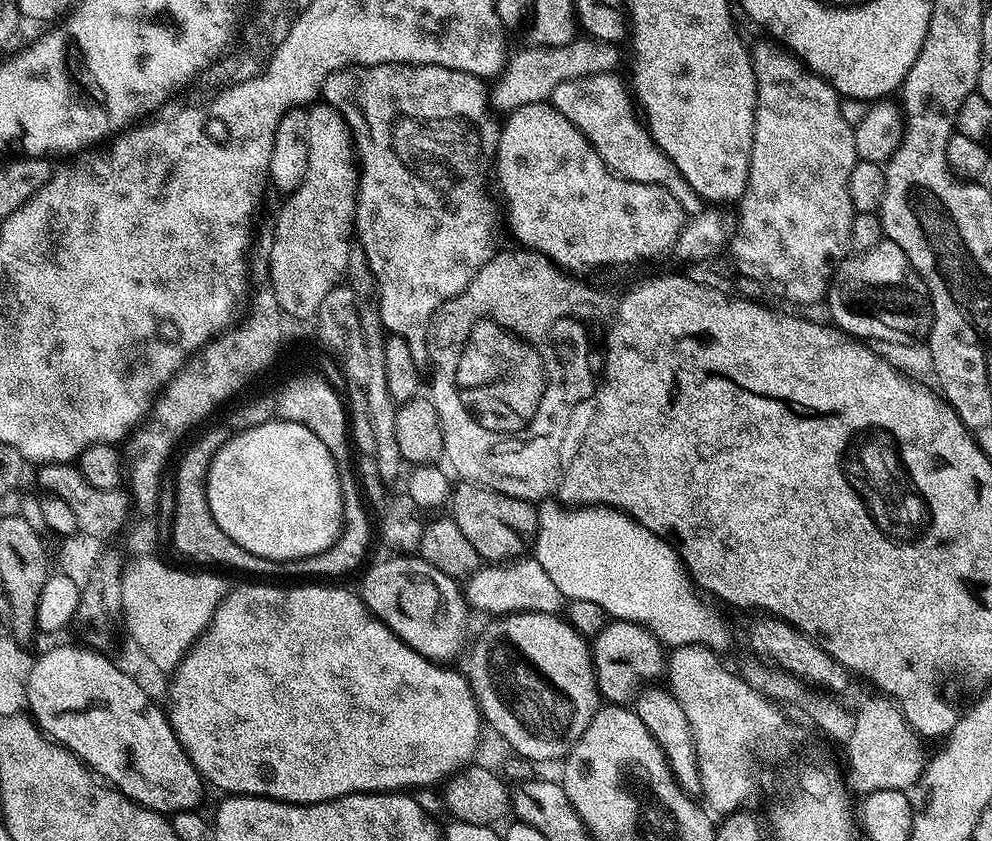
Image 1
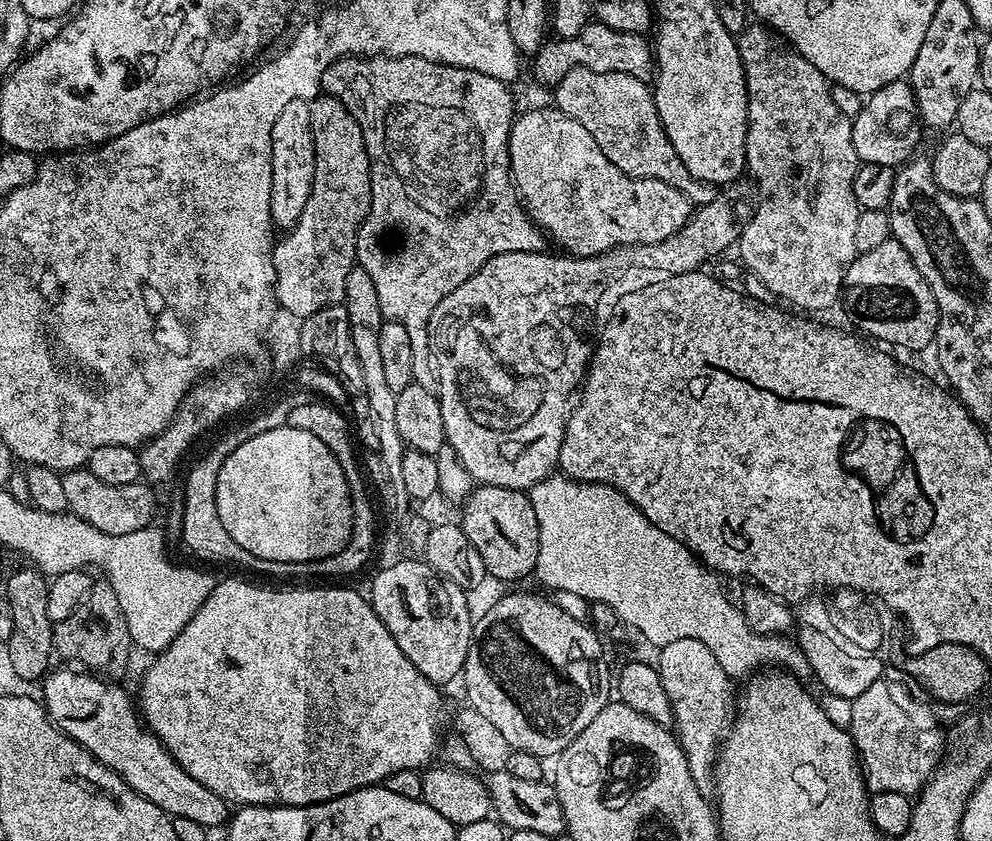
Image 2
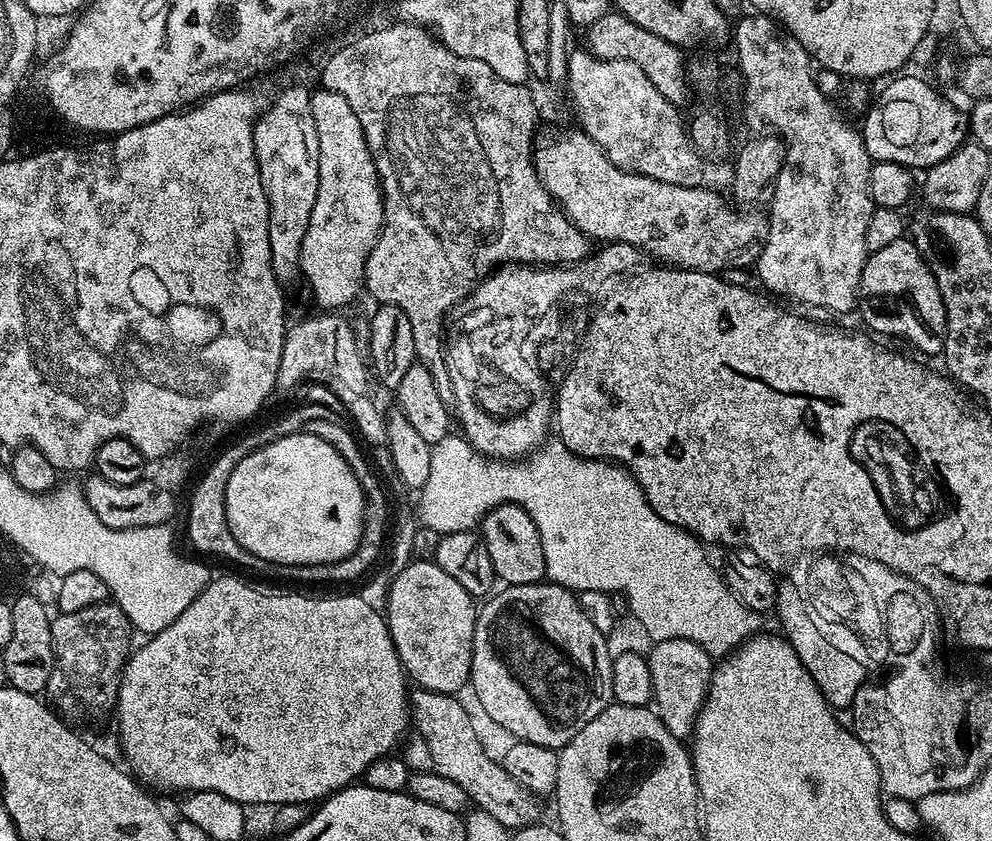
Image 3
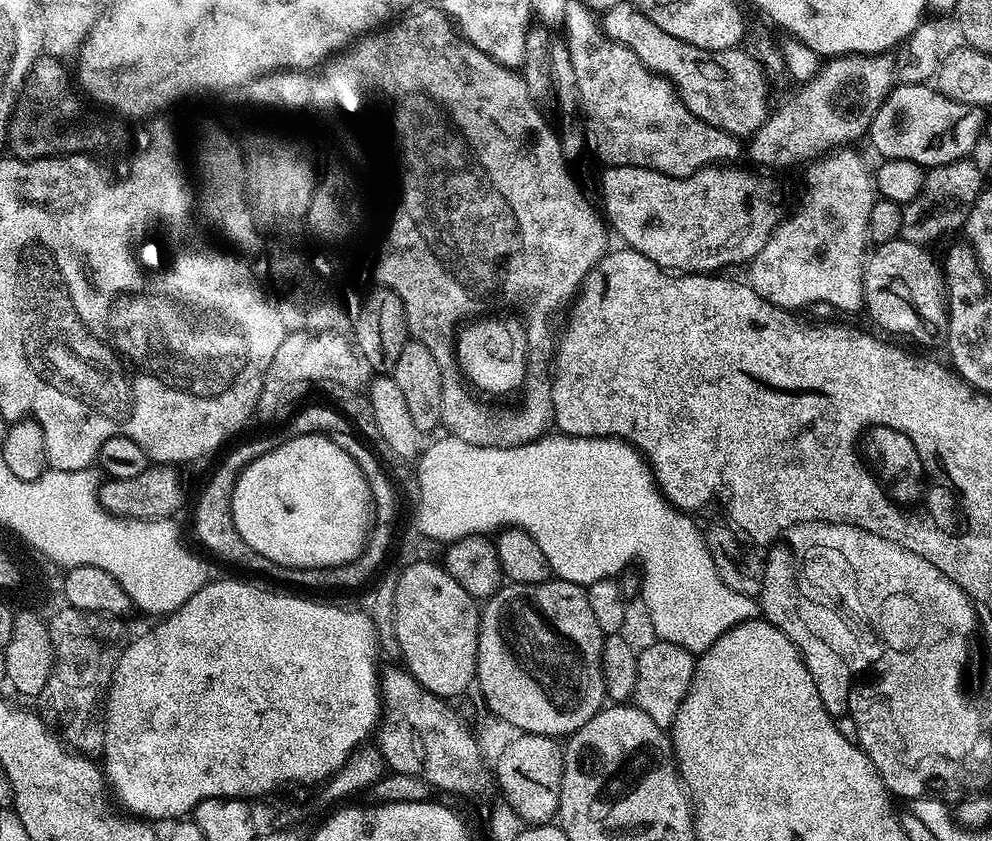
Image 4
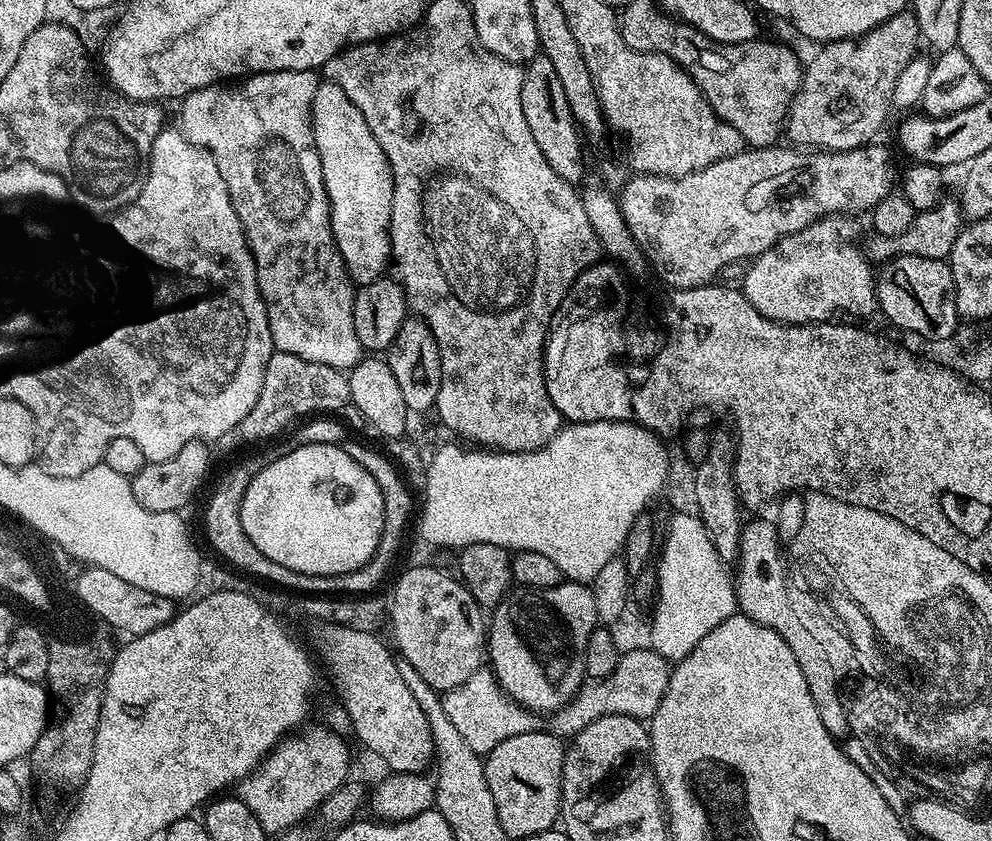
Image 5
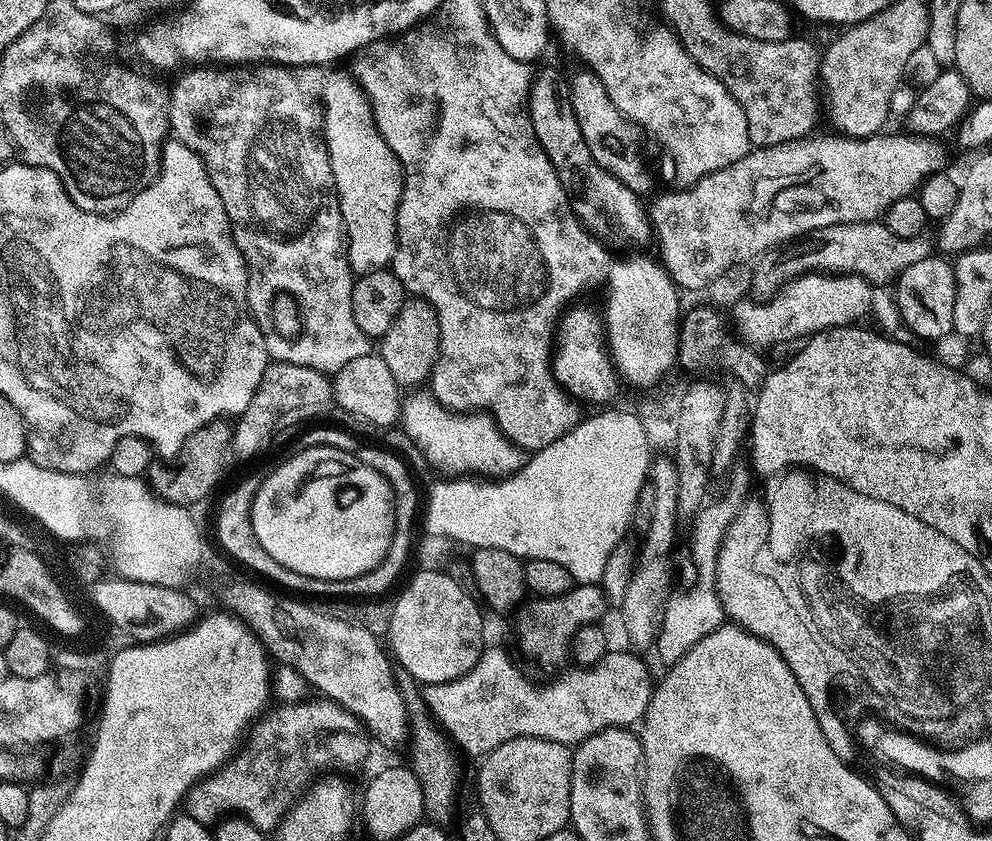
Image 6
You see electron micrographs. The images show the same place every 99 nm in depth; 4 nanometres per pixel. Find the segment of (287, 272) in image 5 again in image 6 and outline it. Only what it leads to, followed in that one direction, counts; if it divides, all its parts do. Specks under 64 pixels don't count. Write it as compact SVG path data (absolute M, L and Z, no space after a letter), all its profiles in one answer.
M253 64L251 66L192 66L185 76L180 76L176 80L176 85L171 85L170 99L168 102L168 127L171 135L175 139L180 140L186 146L190 146L190 150L194 150L194 154L198 154L198 158L202 158L206 174L210 178L210 182L214 186L214 190L218 190L218 198L222 198L222 206L226 206L226 214L230 218L230 226L234 234L234 242L238 246L238 250L242 254L242 258L248 267L248 311L251 319L255 320L258 330L262 330L262 338L266 342L266 350L269 357L273 361L282 364L293 364L294 366L310 366L314 370L325 374L335 374L342 370L342 366L346 366L346 362L354 362L354 358L362 358L363 356L373 355L373 341L366 334L362 334L362 330L358 330L358 322L354 322L354 310L352 309L352 282L354 273L352 265L348 262L348 246L344 235L344 219L342 218L342 210L338 202L338 194L336 193L336 183L334 182L334 174L330 166L330 158L328 157L328 147L324 141L324 105L322 103L322 86L324 78L319 67L303 64L302 66L292 66L291 64Z

